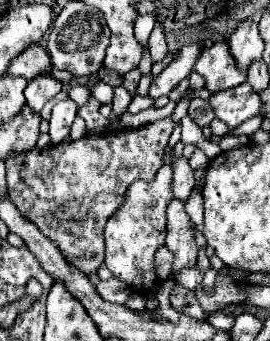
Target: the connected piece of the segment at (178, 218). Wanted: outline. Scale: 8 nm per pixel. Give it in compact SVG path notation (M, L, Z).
M173 200L167 208L167 248L175 254L173 274L185 266L197 264L199 248L195 244L193 224L185 212L183 200Z

